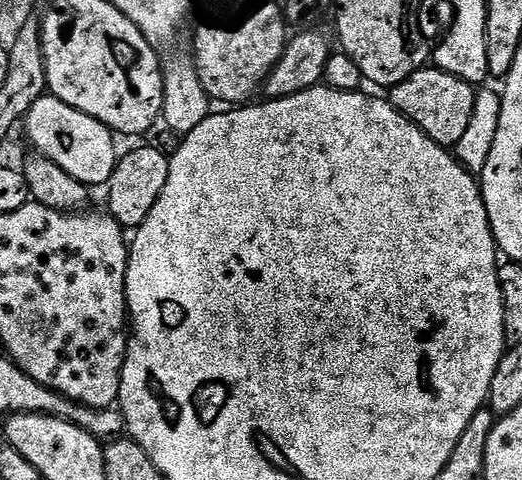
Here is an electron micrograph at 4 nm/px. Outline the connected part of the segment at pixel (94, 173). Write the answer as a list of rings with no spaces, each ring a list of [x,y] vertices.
[[[44,93],[29,109],[25,117],[27,135],[38,154],[49,161],[61,165],[69,177],[87,184],[88,188],[102,188],[111,180],[111,174],[117,162],[115,151],[116,136],[101,121],[65,105],[65,101],[56,99],[50,93]]]

